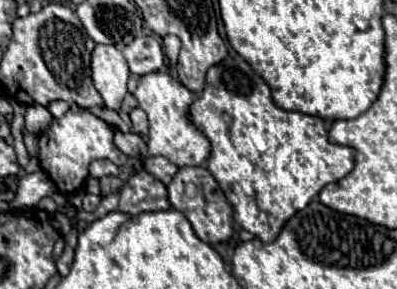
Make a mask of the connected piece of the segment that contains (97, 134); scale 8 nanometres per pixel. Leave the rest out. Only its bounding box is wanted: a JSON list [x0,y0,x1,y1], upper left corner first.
[39,110,127,194]

